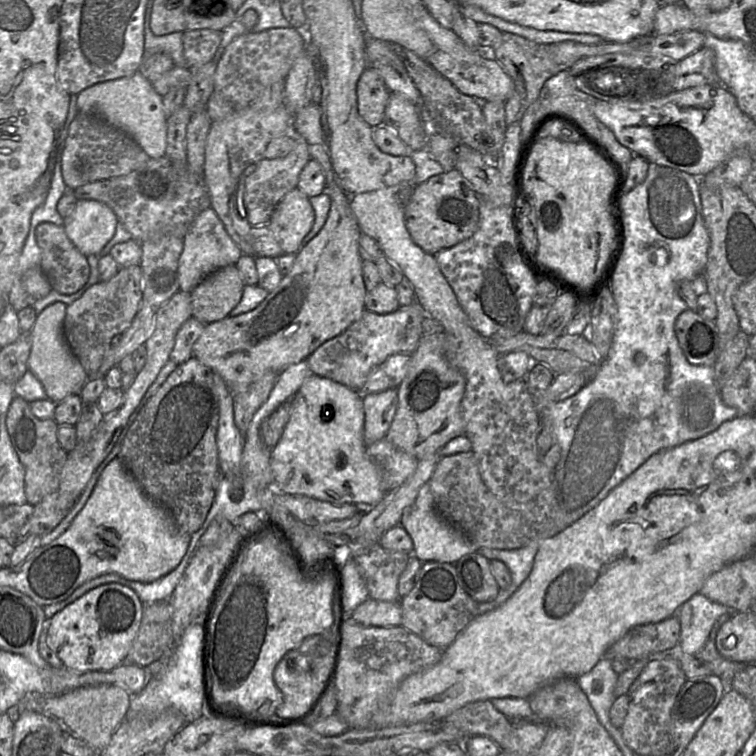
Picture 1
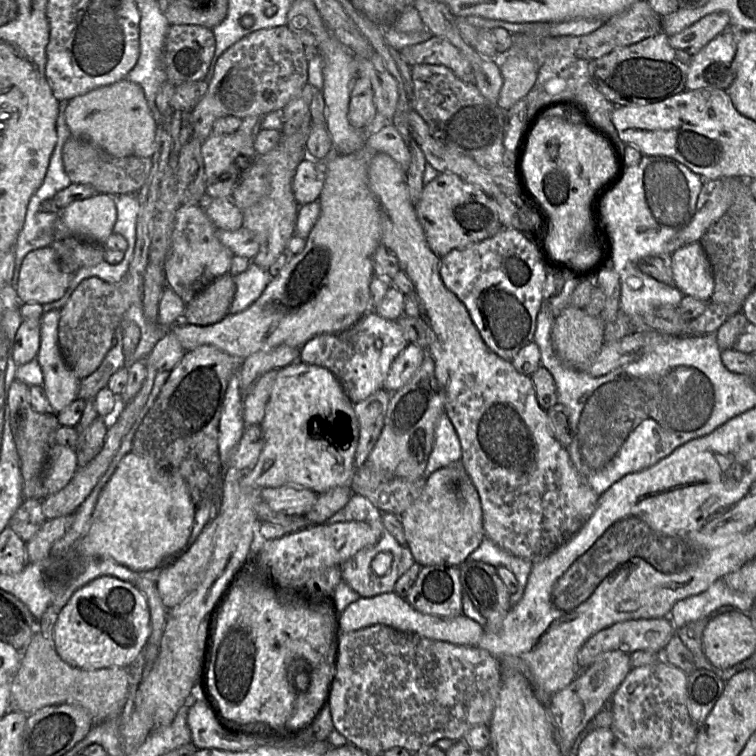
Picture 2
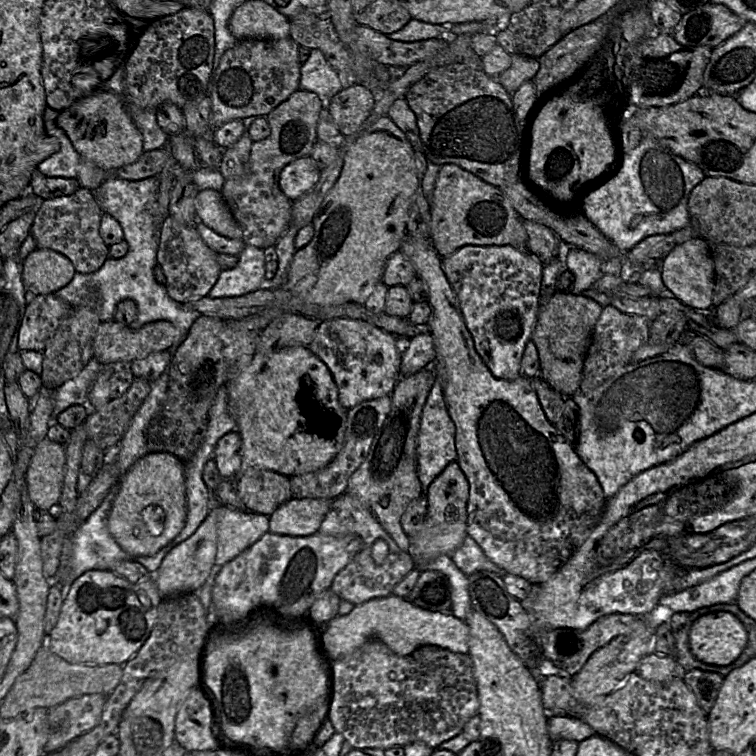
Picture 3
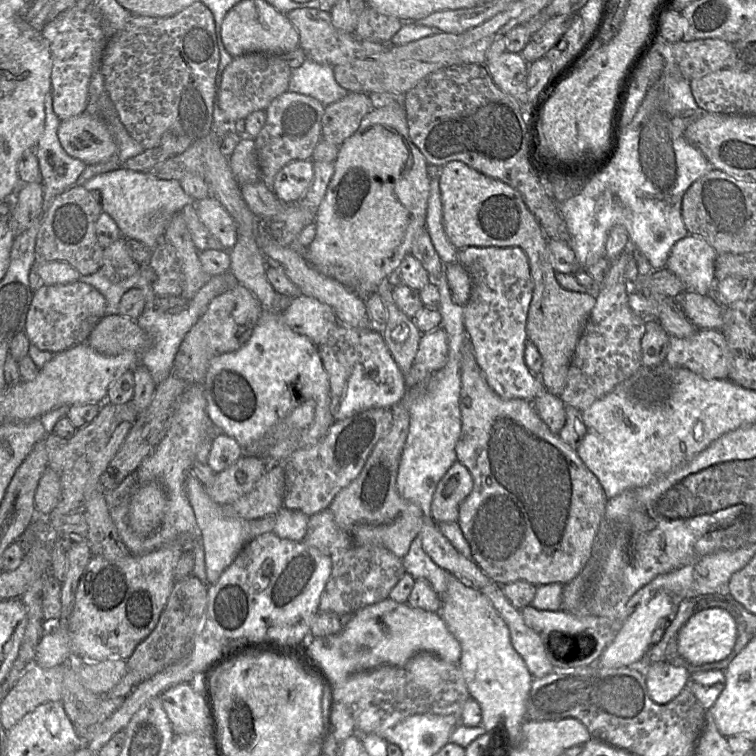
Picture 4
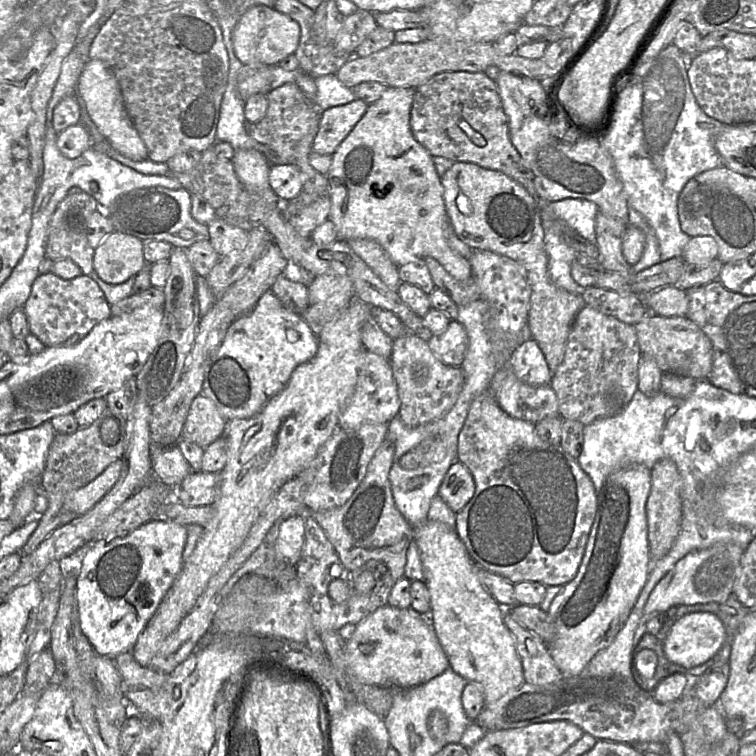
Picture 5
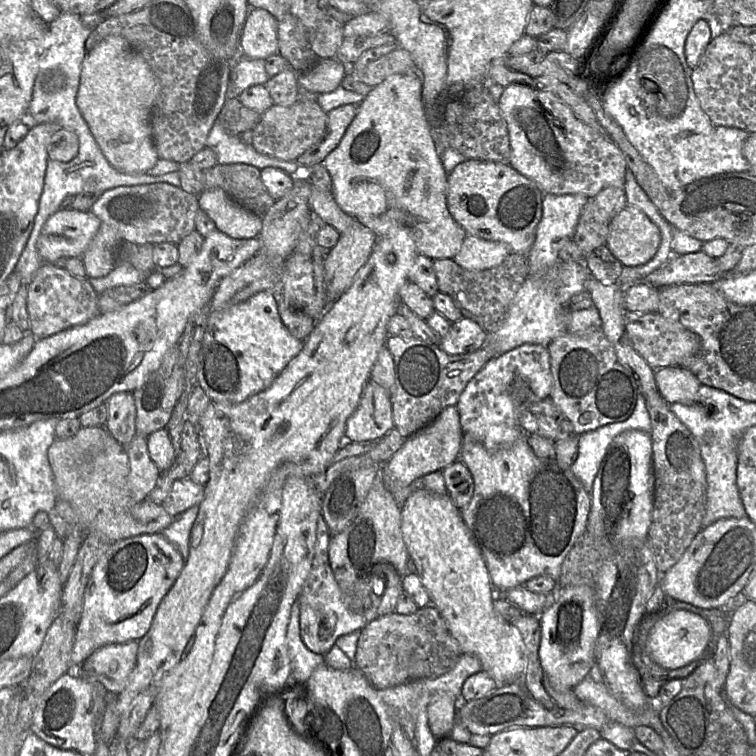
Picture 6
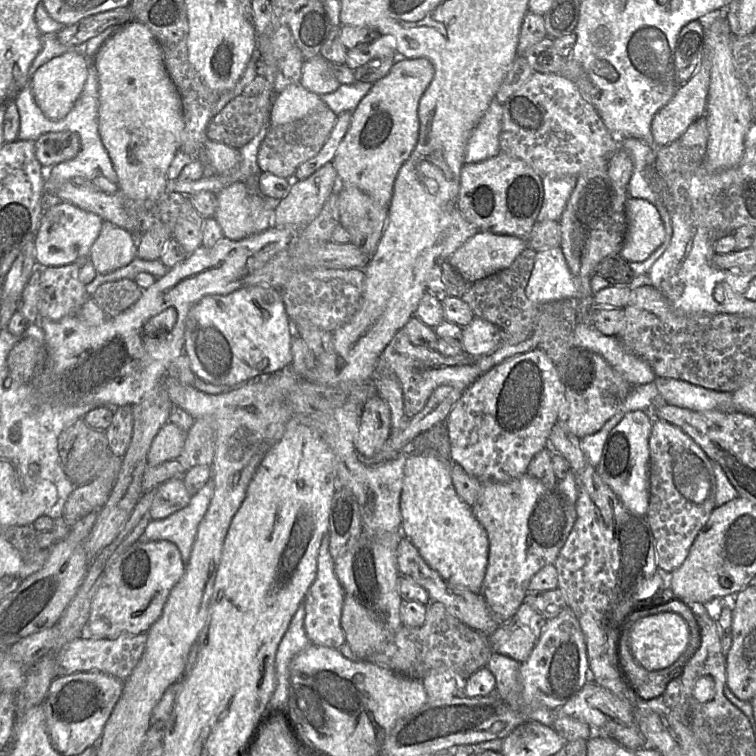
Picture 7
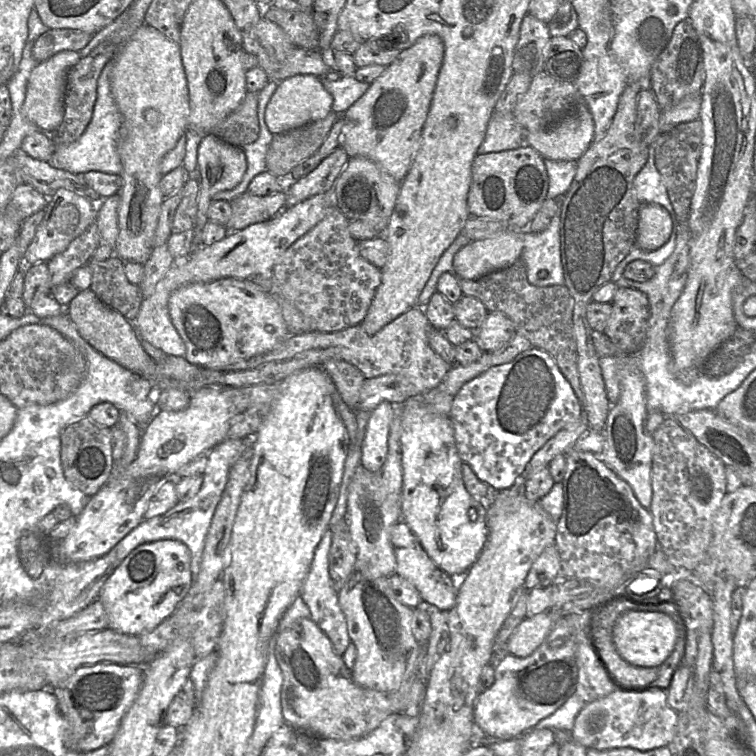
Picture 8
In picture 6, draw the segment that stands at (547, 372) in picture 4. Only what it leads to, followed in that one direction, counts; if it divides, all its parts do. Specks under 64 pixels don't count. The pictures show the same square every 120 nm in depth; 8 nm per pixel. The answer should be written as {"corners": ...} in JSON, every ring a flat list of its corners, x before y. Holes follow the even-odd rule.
{"corners":[[465,160,447,176,447,207,468,236,506,244,512,252,527,254,542,217,544,193,531,179,508,163]]}

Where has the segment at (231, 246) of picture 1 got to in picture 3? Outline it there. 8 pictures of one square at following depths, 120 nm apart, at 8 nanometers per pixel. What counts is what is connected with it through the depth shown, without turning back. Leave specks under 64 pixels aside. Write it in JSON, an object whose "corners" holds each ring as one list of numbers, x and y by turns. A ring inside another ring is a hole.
{"corners":[[168,216,161,227,157,249,157,264,166,277,168,295,178,303,208,296,221,273,217,255,204,242,196,225,184,225]]}

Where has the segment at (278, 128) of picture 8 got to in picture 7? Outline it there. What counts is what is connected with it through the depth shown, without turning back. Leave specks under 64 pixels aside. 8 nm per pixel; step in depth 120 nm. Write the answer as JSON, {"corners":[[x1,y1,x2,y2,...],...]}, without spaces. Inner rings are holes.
{"corners":[[301,83,292,84,276,96,271,107,270,125,301,119,322,105,326,104,320,95,308,91]]}

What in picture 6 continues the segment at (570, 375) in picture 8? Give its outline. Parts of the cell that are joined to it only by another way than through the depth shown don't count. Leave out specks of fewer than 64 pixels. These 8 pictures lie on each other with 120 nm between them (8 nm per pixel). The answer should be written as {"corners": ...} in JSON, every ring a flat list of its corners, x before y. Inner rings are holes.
{"corners":[[515,252,501,264,480,271,464,269,453,259,436,259,433,264,439,292,450,296,463,316,479,324,487,334,503,323,514,296,530,275,528,255]]}

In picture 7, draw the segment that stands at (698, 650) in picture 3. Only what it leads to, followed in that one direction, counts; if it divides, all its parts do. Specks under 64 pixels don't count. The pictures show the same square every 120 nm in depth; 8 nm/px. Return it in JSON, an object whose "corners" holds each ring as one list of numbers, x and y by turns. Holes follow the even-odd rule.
{"corners":[[670,610,651,613,637,619,630,629,630,649,636,661,649,671,667,668,674,664,688,650,690,643,689,626,684,611]]}

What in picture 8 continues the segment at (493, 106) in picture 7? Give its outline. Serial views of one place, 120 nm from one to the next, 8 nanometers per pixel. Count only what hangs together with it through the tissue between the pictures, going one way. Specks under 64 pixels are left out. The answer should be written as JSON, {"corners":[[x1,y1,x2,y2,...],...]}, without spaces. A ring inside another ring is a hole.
{"corners":[[494,111,477,155,516,149,525,145,526,130,517,122,513,113]]}

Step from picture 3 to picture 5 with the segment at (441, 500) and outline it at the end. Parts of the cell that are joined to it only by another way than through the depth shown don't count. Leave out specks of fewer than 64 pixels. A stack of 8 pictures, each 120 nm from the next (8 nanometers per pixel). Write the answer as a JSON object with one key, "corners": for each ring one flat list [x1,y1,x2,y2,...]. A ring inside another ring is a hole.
{"corners":[[455,461,438,490,440,498,455,513,459,512,471,500,475,492,475,482,468,469]]}

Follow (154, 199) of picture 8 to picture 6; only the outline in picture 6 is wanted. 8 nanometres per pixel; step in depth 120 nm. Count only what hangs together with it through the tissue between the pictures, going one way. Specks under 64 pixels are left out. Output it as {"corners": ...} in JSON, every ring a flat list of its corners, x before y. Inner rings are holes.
{"corners":[[107,36,86,53,80,73,77,107,104,156,118,171,142,175,158,162,150,120,159,95,158,78,123,37]]}

